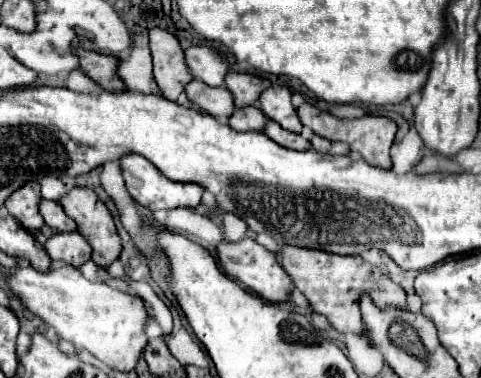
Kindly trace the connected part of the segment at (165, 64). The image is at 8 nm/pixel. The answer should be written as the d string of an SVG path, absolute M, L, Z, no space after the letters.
M160 27L150 29L150 49L154 59L154 77L162 95L176 101L186 83L192 81L192 75L184 63L184 51L178 39Z

